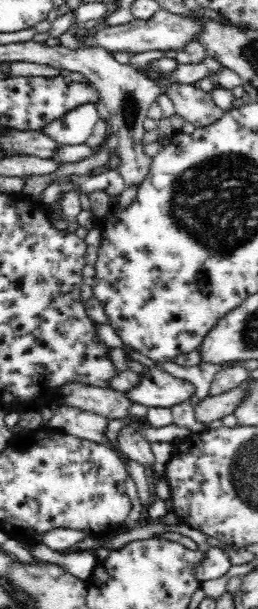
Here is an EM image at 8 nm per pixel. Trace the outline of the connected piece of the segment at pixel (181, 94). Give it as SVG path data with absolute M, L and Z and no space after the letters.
M148 66L139 68L139 72L148 79L160 81L164 85L164 94L172 100L175 112L183 116L195 127L205 127L214 124L223 114L223 110L216 106L212 95L194 84L174 82L169 78L172 73L148 72Z

